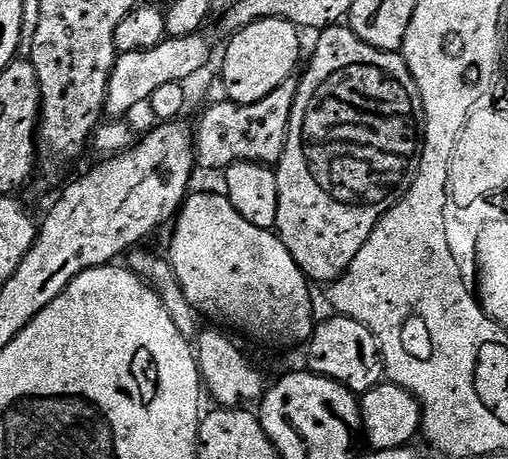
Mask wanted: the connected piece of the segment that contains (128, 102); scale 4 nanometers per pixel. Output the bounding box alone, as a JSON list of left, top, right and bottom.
[105,33,210,119]

